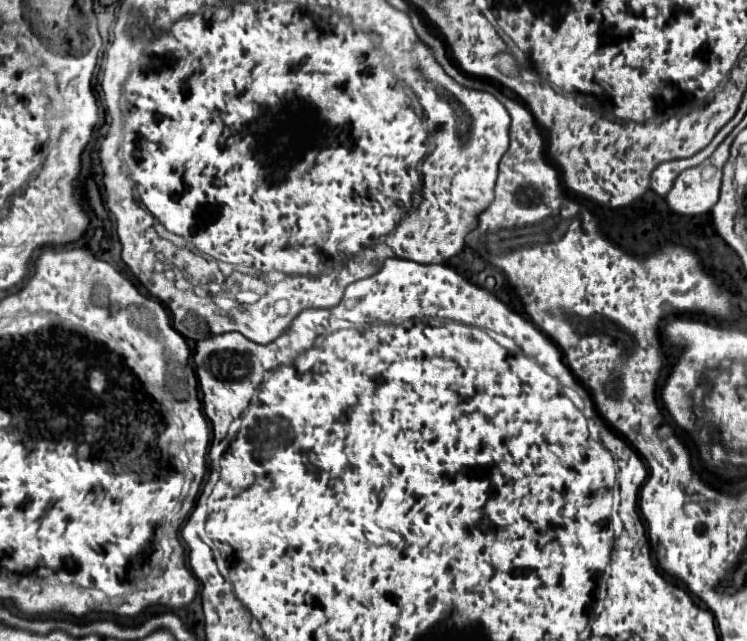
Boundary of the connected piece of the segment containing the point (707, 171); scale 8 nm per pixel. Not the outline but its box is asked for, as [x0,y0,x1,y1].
[666,143,728,215]

